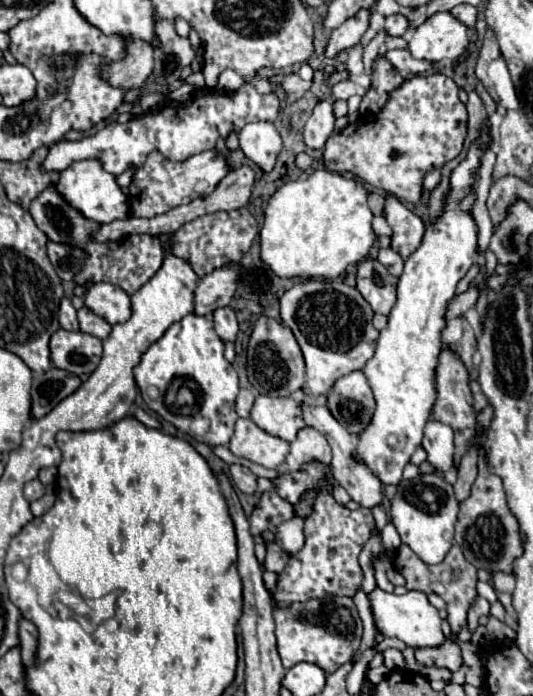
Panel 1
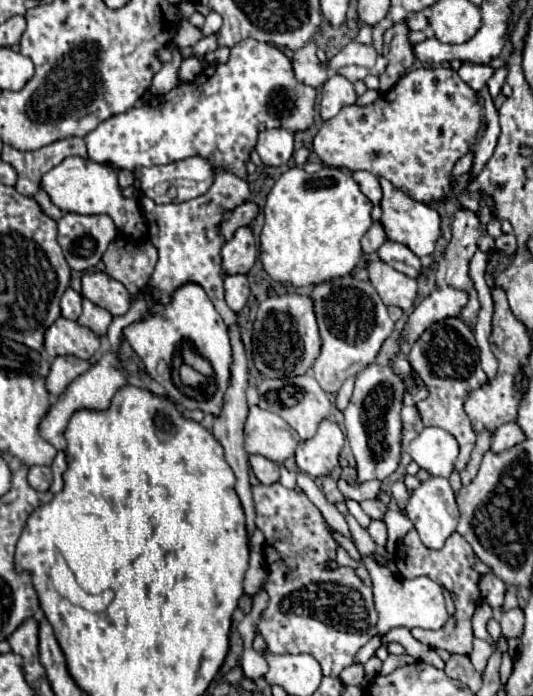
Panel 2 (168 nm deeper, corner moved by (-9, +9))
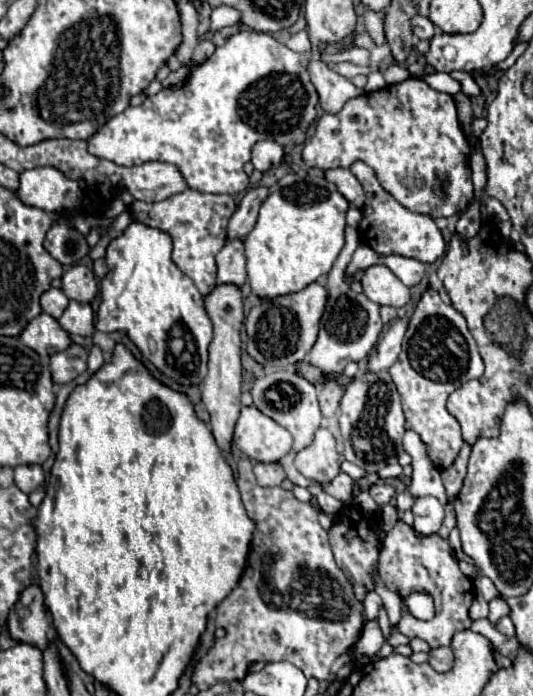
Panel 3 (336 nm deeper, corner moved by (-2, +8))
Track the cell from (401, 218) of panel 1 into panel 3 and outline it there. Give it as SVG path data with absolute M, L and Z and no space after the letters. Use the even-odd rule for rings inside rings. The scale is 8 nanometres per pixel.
M353 162L353 166L349 170L361 182L365 196L367 196L365 206L363 206L363 220L357 228L363 244L373 248L381 256L399 254L399 256L415 258L423 264L433 264L437 258L441 258L445 254L445 240L443 240L443 236L431 216L415 214L415 212L407 210L405 206L401 206L389 192L385 192L381 188L379 180L375 178L373 168L367 166L365 162Z

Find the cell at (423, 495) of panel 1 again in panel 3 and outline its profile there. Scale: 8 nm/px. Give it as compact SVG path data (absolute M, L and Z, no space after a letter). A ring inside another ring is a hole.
M425 496L415 500L413 516L415 516L413 528L425 536L431 536L441 528L441 522L445 518L445 508L441 506L441 502L437 502L437 498Z

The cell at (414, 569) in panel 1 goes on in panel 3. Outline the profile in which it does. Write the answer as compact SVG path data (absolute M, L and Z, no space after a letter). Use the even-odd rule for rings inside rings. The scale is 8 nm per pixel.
M397 520L393 530L387 532L387 536L383 540L383 550L381 550L381 558L379 558L379 578L391 592L401 596L403 608L401 608L401 620L397 624L397 630L401 634L405 634L407 638L417 636L417 638L425 640L431 648L439 648L439 646L449 646L451 638L457 630L465 630L471 626L469 606L475 598L473 580L459 570L457 558L449 546L449 542L439 538L437 534L431 534L427 538L417 538L413 534L411 526L407 526L403 520ZM413 590L425 590L427 594L431 594L431 598L435 602L433 620L421 622L421 620L413 618L409 614L409 610L405 610L405 598Z

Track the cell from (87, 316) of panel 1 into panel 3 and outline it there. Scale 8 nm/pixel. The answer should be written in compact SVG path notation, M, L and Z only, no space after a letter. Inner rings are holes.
M71 300L69 306L65 308L63 316L57 320L59 326L73 334L73 336L83 336L83 338L91 338L95 328L93 328L93 322L95 322L95 316L93 316L93 310L89 304L81 304L81 302L75 302Z

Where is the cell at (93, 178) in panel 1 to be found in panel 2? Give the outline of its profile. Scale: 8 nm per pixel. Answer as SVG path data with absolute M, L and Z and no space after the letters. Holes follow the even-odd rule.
M66 157L58 167L42 177L42 187L50 195L52 203L62 211L80 215L110 215L120 233L130 239L146 237L146 223L138 205L138 199L124 197L118 185L118 169L112 165L100 165L84 157Z

